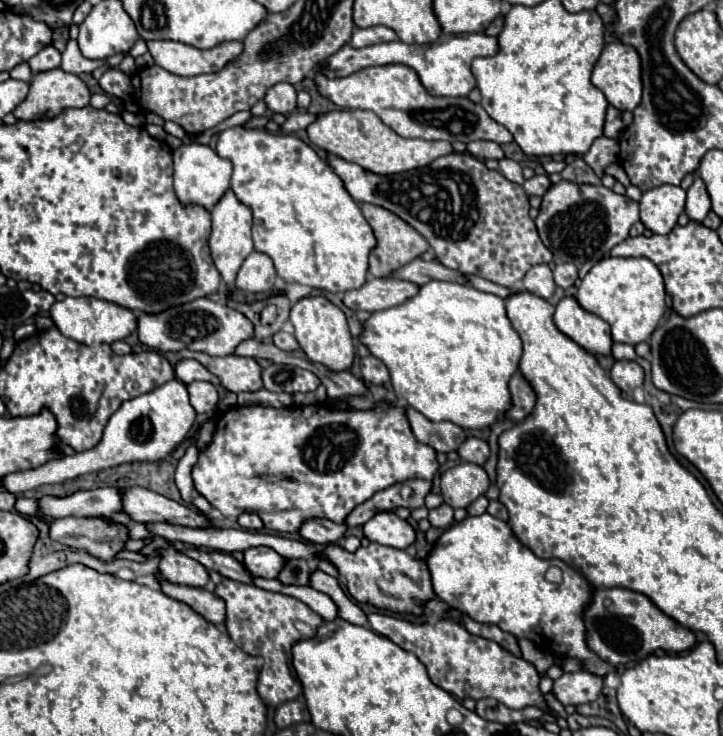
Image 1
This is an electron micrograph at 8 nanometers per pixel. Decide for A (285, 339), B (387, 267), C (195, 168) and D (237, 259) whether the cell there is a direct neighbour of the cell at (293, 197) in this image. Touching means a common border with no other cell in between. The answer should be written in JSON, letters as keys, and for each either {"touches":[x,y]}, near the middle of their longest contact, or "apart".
{"A":"apart","B":{"touches":[373,234]},"C":{"touches":[231,164]},"D":{"touches":[251,214]}}

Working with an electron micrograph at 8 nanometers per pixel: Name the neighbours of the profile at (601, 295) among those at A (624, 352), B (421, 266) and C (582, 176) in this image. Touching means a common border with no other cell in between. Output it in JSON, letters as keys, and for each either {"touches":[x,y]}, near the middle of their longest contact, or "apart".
{"A":{"touches":[624,343]},"B":"apart","C":"apart"}

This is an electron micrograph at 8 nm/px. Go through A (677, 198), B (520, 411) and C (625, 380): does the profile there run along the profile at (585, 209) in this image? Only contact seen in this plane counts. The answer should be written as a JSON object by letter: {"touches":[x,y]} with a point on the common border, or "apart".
{"A":{"touches":[638,211]},"B":"apart","C":"apart"}

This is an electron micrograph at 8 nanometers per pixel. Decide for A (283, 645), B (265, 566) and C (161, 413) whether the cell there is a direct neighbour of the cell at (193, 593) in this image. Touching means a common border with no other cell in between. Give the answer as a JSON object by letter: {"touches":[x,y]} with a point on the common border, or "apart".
{"A":{"touches":[224,606]},"B":"apart","C":"apart"}

